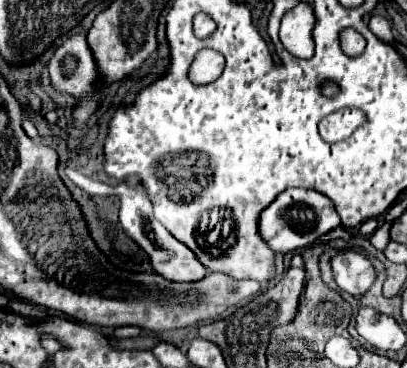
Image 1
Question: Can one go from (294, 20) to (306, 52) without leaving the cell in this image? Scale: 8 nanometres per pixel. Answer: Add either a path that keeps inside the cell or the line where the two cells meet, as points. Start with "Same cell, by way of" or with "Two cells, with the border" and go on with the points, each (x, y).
Same cell, by way of (294, 36)

